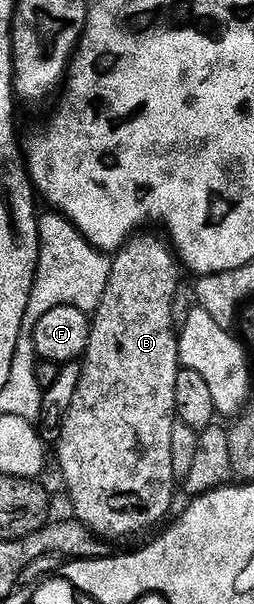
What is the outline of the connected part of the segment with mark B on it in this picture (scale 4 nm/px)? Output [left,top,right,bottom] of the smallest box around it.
[58,234,182,540]

